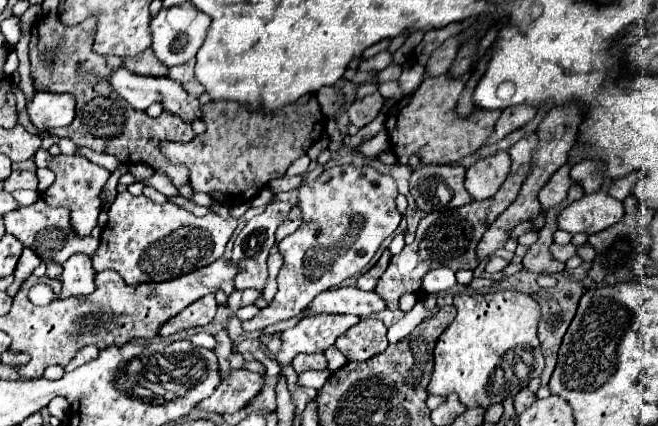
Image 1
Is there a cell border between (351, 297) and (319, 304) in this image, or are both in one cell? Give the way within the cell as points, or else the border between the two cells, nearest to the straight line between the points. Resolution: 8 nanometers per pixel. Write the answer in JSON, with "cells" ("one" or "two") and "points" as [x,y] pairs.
{"cells":"one","points":[[337,297]]}

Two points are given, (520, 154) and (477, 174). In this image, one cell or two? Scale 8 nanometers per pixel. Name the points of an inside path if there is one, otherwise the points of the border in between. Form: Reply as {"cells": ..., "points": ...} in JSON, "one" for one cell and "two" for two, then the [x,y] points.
{"cells":"two","points":[[474,200],[491,198],[505,183],[506,177],[510,172],[511,161],[509,151]]}

